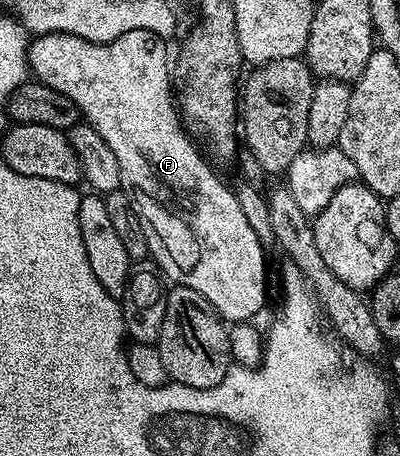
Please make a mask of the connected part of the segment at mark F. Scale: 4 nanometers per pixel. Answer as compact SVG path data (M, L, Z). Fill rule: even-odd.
M134 29L130 33L118 37L118 41L110 41L109 43L91 43L82 37L74 37L66 33L37 35L28 44L28 66L31 74L39 82L50 85L50 89L58 89L58 93L66 93L66 97L70 97L70 101L74 101L74 105L78 105L83 122L89 123L94 129L98 129L98 133L102 136L102 141L106 141L106 145L110 145L110 150L114 153L114 157L118 157L120 186L129 199L132 200L136 211L140 214L145 226L144 232L148 238L148 249L151 258L154 260L155 266L162 272L165 280L171 281L178 287L194 289L194 293L202 293L202 297L206 297L206 301L210 301L210 305L219 313L221 319L229 324L247 323L255 320L255 315L263 309L264 302L268 299L268 263L264 260L265 244L258 237L258 233L254 233L254 229L250 229L250 221L246 221L246 213L242 213L242 205L238 205L238 197L235 190L231 186L228 188L212 172L211 165L213 166L213 164L205 158L201 148L194 142L193 136L186 130L185 124L178 114L177 104L174 102L174 88L170 74L170 55L168 59L168 47L164 43L167 42L161 36L155 35L153 31L147 31L146 29Z

